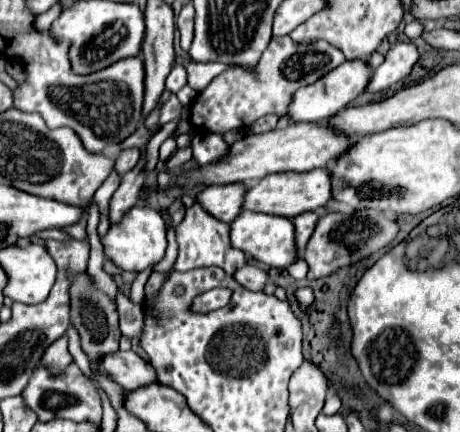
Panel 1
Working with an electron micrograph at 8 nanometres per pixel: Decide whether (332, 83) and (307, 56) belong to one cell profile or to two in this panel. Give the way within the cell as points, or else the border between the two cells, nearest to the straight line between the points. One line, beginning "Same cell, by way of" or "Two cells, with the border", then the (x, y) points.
Two cells, with the border (287, 116), (290, 103), (298, 89), (315, 83), (320, 77), (324, 77), (324, 75), (327, 75), (347, 60)

